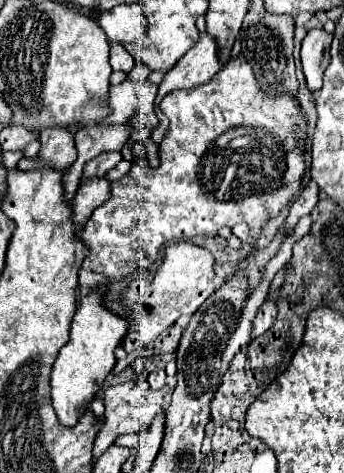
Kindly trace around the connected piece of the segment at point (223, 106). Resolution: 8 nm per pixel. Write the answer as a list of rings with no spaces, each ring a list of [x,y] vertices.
[[[243,55],[229,59],[207,85],[169,93],[159,107],[169,119],[169,129],[159,145],[159,167],[135,159],[131,171],[111,183],[111,197],[91,213],[81,233],[83,243],[89,245],[83,269],[105,273],[109,279],[111,265],[135,261],[141,267],[149,267],[157,259],[161,245],[171,241],[217,235],[221,227],[233,227],[237,223],[261,229],[301,189],[305,157],[299,141],[303,139],[307,121],[305,111],[291,93],[265,93]]]

